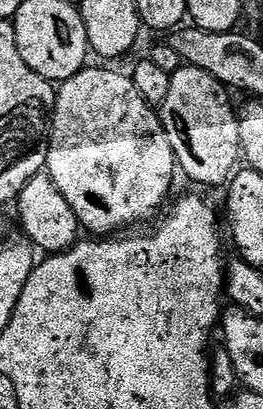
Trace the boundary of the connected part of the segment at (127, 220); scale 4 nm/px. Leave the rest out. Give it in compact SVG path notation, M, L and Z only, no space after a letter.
M92 66L82 68L56 89L51 104L51 127L47 132L45 168L74 211L78 225L97 238L132 229L129 228L132 224L141 224L157 211L160 213L173 188L173 172L175 176L171 142L167 142L167 134L154 105L142 98L126 73L124 76L109 68Z

